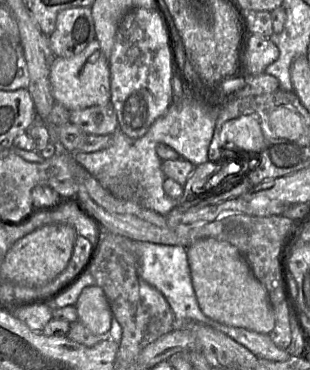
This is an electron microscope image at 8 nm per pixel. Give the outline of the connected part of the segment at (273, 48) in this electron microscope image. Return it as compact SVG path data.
M251 34L246 47L243 75L259 75L279 56L276 44L259 34Z

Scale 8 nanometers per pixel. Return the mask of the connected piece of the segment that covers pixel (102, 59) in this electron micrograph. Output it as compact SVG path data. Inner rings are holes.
M95 38L76 56L56 57L50 70L50 85L56 103L61 104L69 111L110 104L109 62L99 41Z

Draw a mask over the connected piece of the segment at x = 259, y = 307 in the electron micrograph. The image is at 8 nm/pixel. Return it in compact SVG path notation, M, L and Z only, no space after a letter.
M203 238L187 248L187 258L198 305L207 317L228 326L270 334L275 317L267 291L235 246L215 238Z

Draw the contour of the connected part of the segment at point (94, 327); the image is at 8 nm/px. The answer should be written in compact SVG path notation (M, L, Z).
M96 284L85 287L75 304L78 321L98 336L108 336L113 313L104 291Z

